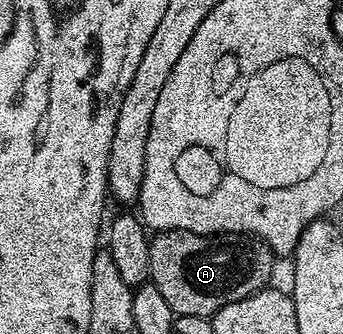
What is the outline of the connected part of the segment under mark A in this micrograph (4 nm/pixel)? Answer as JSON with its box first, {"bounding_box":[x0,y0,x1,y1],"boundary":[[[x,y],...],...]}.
{"bounding_box":[149,232,274,318],"boundary":[[[158,232],[149,239],[150,282],[158,286],[162,298],[176,316],[198,314],[211,318],[218,309],[228,302],[238,302],[250,294],[259,292],[269,283],[272,276],[274,253],[262,240],[250,235],[221,234],[199,236],[193,232]]]}

